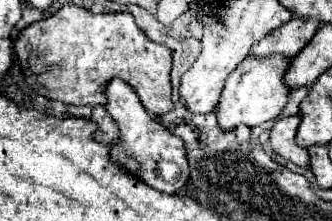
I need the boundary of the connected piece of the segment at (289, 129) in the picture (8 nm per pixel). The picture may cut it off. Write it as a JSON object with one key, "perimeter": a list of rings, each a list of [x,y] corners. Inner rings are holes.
{"perimeter":[[[300,115],[276,121],[270,131],[270,145],[278,155],[294,161],[300,167],[308,167],[308,149],[296,145],[294,141],[298,125],[300,125]]]}

